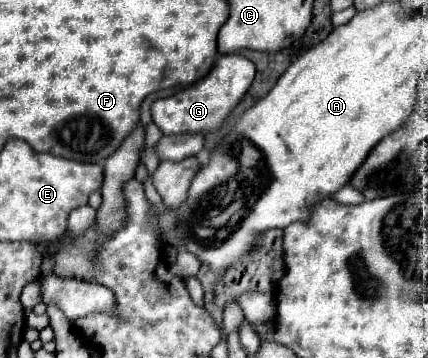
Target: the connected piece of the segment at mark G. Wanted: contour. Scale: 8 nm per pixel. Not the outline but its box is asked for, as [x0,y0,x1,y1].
[151,52,255,134]

